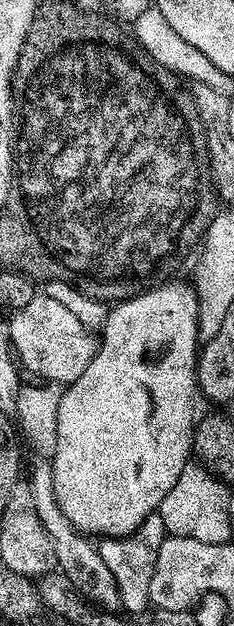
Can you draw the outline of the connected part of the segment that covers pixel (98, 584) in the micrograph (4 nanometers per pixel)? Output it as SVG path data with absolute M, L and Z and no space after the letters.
M50 462L39 463L29 476L37 515L41 517L41 525L45 525L45 533L49 533L49 541L53 541L53 553L58 570L75 587L76 592L84 600L90 601L100 609L115 609L120 606L117 581L113 581L113 573L101 561L98 546L88 536L74 527L61 509L54 485L54 471Z

